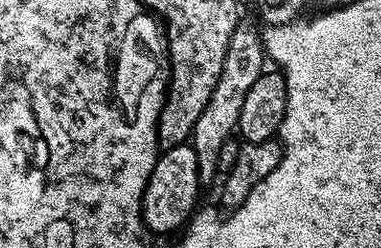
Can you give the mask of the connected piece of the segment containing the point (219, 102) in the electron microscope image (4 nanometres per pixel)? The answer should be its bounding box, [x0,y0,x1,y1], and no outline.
[188,21,267,185]

